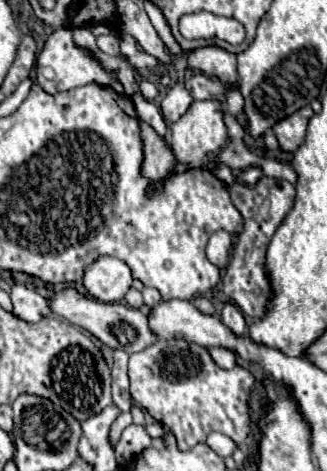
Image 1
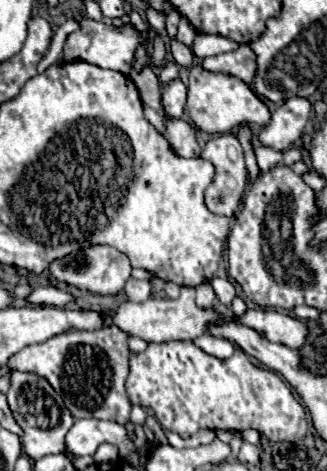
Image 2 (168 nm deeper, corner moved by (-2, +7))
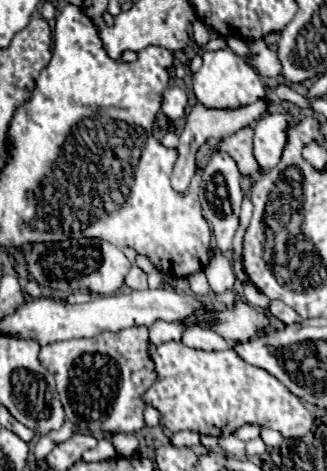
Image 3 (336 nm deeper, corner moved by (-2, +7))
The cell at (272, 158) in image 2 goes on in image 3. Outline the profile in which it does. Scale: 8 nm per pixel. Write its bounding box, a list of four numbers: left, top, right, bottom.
[220,126,260,178]

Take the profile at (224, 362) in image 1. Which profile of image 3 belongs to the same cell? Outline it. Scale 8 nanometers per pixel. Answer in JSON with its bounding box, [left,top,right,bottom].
[182,326,230,350]

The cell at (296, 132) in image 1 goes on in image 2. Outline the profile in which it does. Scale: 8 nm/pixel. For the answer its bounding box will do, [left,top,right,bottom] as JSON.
[258,96,310,152]

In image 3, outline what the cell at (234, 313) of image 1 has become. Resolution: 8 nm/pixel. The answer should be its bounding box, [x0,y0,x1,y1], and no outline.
[204,254,236,294]

